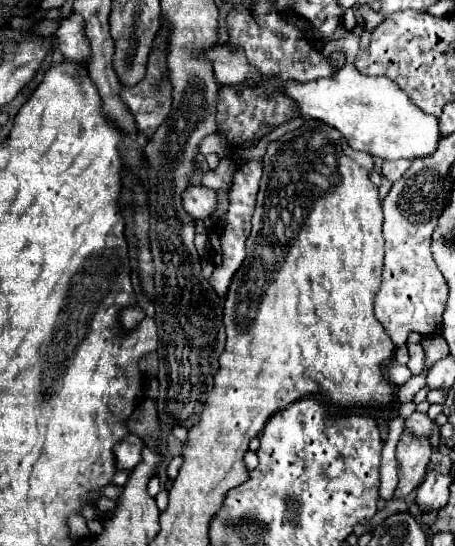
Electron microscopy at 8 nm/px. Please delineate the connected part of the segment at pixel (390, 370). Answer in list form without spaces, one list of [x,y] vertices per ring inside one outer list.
[[[391,360],[391,362],[383,368],[383,374],[385,374],[385,378],[387,378],[393,386],[401,386],[401,384],[405,384],[405,382],[411,378],[409,368],[403,366],[403,364],[399,364],[397,360]]]

